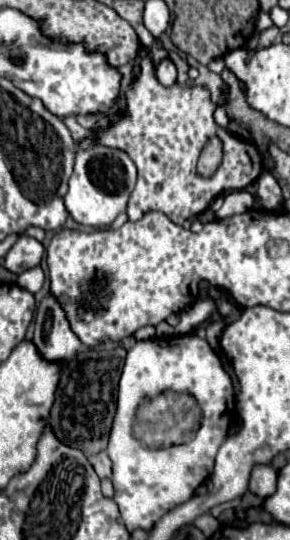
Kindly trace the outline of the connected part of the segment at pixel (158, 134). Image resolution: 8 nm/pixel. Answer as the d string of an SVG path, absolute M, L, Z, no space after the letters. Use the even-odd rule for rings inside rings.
M151 55L143 57L139 67L139 75L125 91L125 109L119 111L117 119L109 127L97 131L97 135L81 139L79 149L89 149L95 145L123 149L137 165L137 185L127 205L129 221L139 221L147 211L161 211L173 223L183 225L185 219L203 213L217 195L249 187L261 175L261 153L253 143L237 139L225 127L215 123L215 103L211 101L207 87L183 87L177 83L171 87L161 85L155 77ZM213 135L223 141L223 163L213 177L201 177L195 169L197 157L205 145L205 137Z

